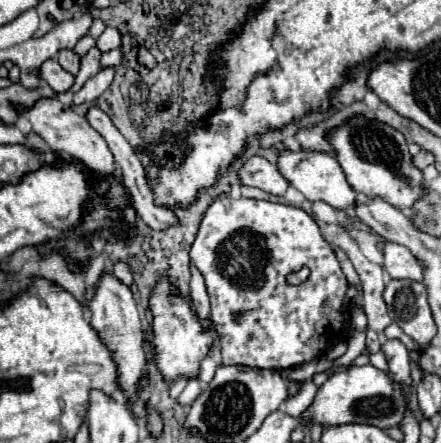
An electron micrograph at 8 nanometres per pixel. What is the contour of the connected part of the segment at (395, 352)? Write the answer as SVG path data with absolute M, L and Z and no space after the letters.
M388 340L382 346L382 352L386 354L390 366L390 378L408 386L412 380L410 380L410 354L406 346L400 340Z

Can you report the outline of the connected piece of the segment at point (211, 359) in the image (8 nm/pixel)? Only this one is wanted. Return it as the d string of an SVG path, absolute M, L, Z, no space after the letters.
M218 350L214 351L212 355L208 355L202 360L199 368L199 380L201 382L209 383L215 375L215 370L222 362L218 358Z

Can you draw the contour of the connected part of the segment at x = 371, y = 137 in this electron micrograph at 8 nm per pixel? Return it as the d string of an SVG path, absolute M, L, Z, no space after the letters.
M356 116L346 122L346 126L340 126L330 132L330 142L336 150L336 158L352 184L352 188L368 200L382 198L390 206L404 210L412 208L416 200L424 194L424 174L412 164L412 156L408 152L406 138L394 130L388 124L366 120L362 116Z

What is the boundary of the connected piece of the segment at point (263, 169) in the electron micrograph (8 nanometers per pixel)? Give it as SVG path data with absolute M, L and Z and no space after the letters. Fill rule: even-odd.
M252 156L240 168L240 182L244 186L262 188L262 190L266 190L270 194L276 194L276 196L284 196L286 188L290 186L288 180L280 174L280 170L262 156Z

